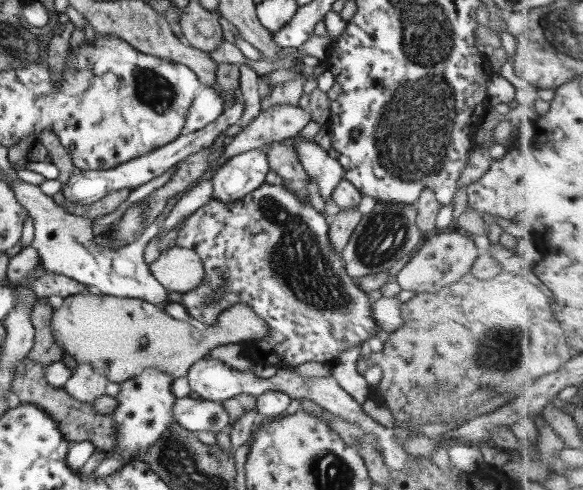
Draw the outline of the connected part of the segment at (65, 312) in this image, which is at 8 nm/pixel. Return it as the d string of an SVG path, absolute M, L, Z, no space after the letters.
M96 291L58 299L49 318L53 341L76 364L89 363L107 381L121 384L141 371L154 368L171 380L185 377L191 364L206 358L208 351L223 344L241 345L265 338L269 327L244 304L234 304L217 317L211 327L190 326L173 320L157 305L136 298L117 298Z

